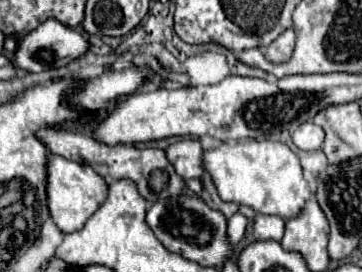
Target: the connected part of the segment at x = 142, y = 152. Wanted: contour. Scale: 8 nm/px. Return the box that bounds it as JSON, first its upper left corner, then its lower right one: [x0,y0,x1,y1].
[37,128,185,204]

